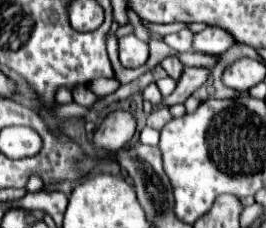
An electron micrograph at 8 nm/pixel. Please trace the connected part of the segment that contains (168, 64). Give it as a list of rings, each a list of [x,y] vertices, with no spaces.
[[[170,55],[170,57],[162,59],[160,65],[164,67],[164,71],[166,71],[172,79],[178,81],[178,77],[180,77],[180,73],[182,73],[182,63],[180,63],[180,59],[178,59],[176,55]]]

